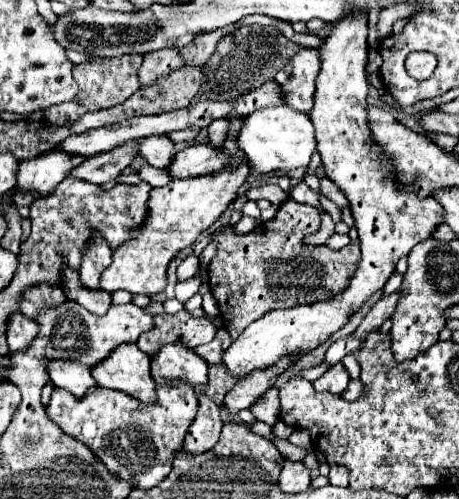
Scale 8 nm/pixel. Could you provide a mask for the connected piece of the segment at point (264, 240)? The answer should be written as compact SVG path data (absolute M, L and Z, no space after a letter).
M286 198L280 204L278 214L272 220L256 226L250 234L240 236L234 232L232 226L222 228L222 232L216 236L216 254L208 266L208 276L210 276L208 284L210 284L214 298L222 306L222 320L232 340L236 340L256 318L268 314L268 310L292 308L300 304L314 304L346 288L360 260L360 242L358 240L350 242L342 250L330 250L326 246L314 246L314 248L304 246L302 238L306 234L316 232L318 228L320 228L320 212L308 204L298 204L292 198Z

